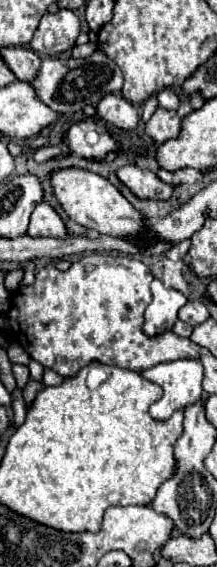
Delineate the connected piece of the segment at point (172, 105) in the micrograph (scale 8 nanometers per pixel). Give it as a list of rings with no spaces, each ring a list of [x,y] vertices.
[[[162,90],[158,92],[158,104],[166,110],[176,110],[178,108],[178,96],[172,92],[172,90]]]

